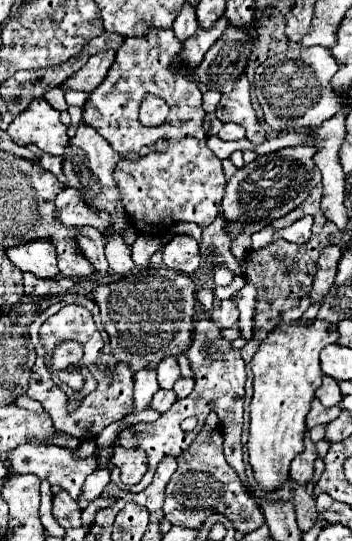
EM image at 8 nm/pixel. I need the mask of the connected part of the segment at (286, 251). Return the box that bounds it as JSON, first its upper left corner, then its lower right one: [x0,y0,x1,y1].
[245,184,333,340]

